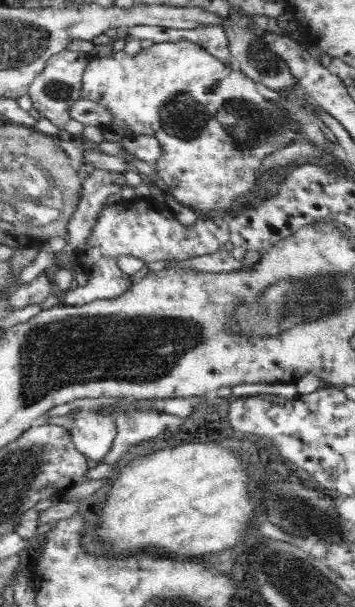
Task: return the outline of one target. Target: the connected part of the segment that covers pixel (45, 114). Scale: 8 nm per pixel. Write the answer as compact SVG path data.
M69 48L61 50L52 56L45 66L45 70L31 82L28 95L32 100L32 107L39 112L39 116L50 120L59 130L66 128L71 118L69 105L82 98L82 76L91 53L71 51Z

